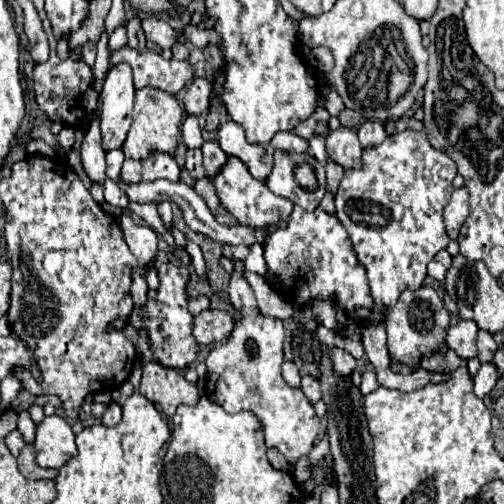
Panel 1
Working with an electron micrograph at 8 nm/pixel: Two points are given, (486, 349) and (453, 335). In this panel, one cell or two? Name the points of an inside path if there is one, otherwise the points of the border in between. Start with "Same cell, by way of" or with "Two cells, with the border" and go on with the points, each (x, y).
Two cells, with the border (477, 357), (476, 341), (480, 330)

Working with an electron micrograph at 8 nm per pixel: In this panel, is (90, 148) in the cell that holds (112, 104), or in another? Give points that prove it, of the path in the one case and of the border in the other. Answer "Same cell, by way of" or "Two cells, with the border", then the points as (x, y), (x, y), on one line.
Two cells, with the border (99, 108), (102, 145), (106, 151)

